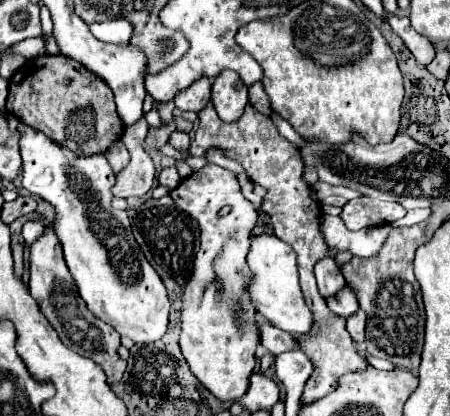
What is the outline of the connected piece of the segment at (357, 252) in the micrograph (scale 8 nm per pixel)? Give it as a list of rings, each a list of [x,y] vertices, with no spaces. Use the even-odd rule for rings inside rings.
[[[324,216],[322,218],[322,234],[326,240],[326,246],[336,252],[350,252],[358,258],[372,258],[380,252],[384,246],[388,234],[392,232],[392,226],[374,226],[364,228],[358,232],[352,232],[344,226],[344,222],[338,216]]]

